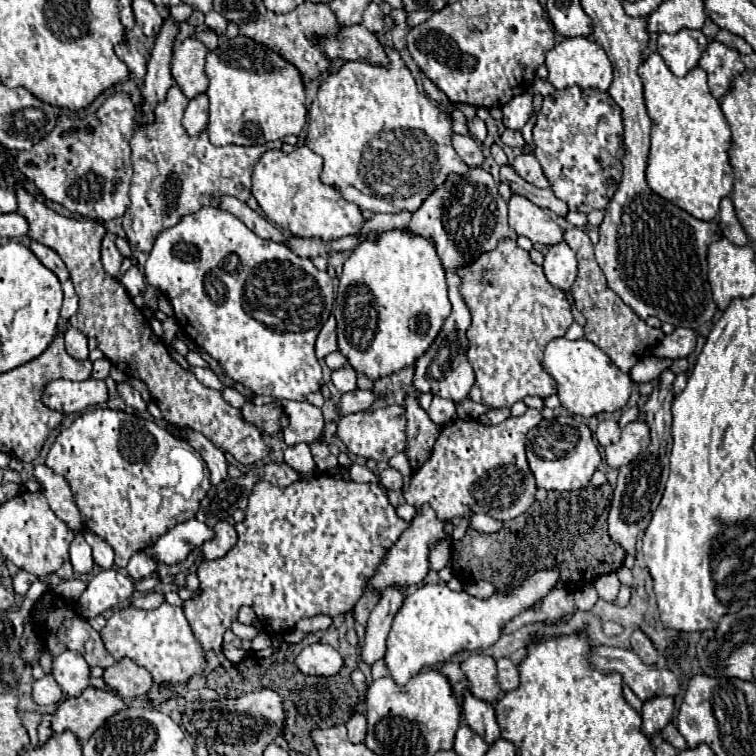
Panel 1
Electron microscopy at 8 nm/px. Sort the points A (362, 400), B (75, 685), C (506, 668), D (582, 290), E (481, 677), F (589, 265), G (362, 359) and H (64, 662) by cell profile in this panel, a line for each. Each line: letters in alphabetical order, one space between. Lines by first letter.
A
B H
C
D F
E
G

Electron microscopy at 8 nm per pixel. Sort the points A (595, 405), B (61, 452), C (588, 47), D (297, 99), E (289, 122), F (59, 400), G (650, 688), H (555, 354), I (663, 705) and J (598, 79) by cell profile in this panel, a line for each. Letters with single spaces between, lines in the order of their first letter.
A H
B
C J
D E
F
G
I

